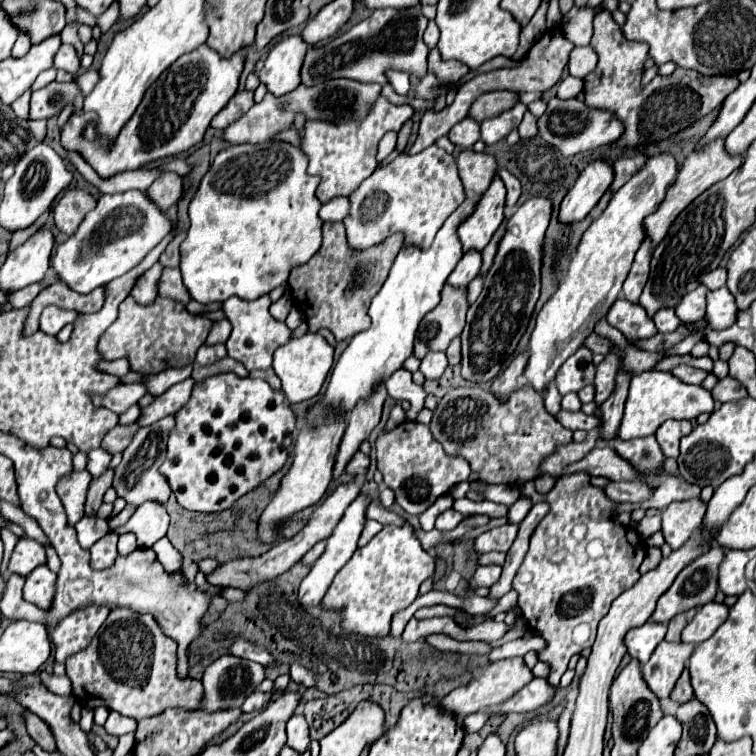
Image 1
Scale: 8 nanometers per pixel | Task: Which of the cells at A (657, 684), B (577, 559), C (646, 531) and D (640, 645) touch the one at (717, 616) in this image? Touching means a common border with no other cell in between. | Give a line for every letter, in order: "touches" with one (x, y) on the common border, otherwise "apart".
A: touches (688, 643)
B: apart
C: apart
D: apart

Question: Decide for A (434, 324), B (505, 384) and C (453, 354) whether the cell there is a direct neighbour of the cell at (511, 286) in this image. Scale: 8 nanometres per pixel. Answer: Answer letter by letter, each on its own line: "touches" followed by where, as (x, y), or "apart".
A: touches (464, 321)
B: touches (497, 375)
C: touches (460, 349)

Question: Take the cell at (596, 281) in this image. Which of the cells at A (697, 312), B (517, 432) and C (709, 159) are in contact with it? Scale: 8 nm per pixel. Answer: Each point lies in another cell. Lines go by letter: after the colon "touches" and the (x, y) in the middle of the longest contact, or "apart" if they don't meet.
A: apart
B: touches (534, 388)
C: touches (659, 203)

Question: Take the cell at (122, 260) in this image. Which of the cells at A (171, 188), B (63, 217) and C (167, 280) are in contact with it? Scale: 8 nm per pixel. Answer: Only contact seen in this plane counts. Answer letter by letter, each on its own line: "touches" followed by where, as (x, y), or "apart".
A: touches (153, 203)
B: touches (83, 219)
C: apart

